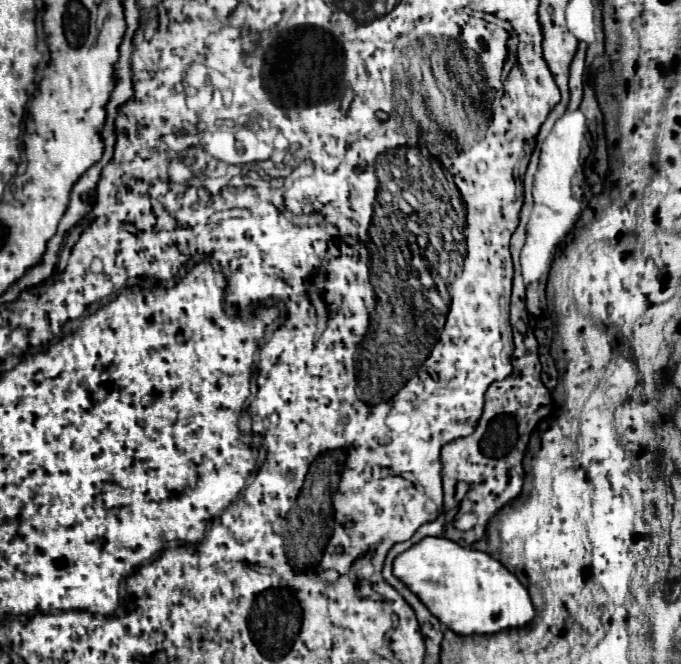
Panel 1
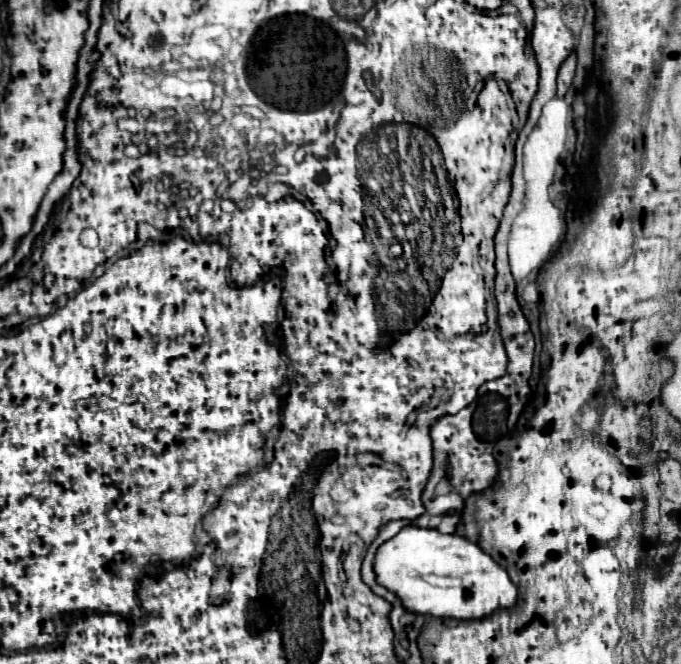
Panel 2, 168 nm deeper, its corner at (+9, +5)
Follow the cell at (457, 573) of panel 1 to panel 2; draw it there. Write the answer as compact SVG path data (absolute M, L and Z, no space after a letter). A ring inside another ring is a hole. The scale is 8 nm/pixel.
M415 525L403 527L377 549L373 571L377 583L393 591L407 611L421 615L481 619L501 607L515 605L517 599L517 587L507 571L477 543L459 535L439 533L437 529L421 529Z

